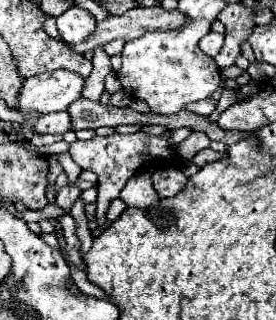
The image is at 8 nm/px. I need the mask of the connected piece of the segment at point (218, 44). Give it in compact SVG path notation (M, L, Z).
M210 31L208 35L204 35L204 37L200 39L200 49L202 49L206 55L216 57L216 55L220 53L220 49L222 49L222 43L224 43L224 35L218 35L218 33Z

